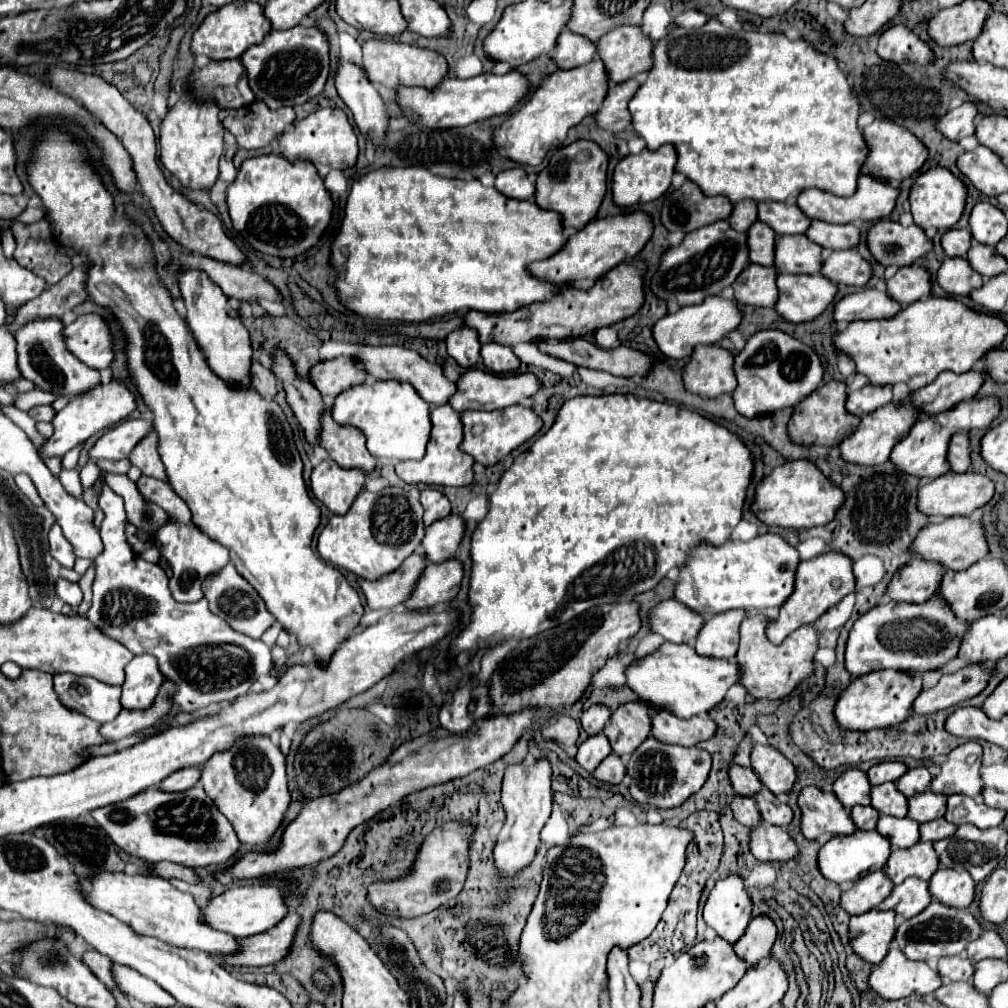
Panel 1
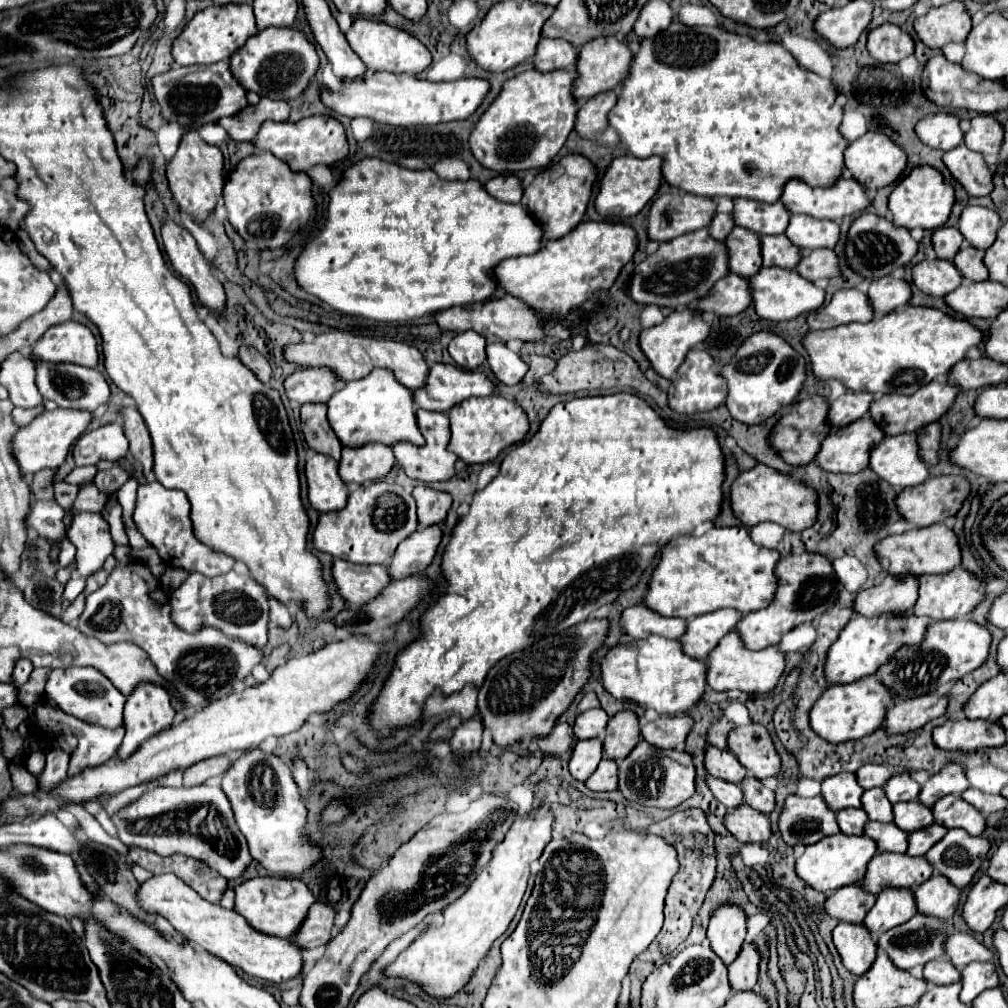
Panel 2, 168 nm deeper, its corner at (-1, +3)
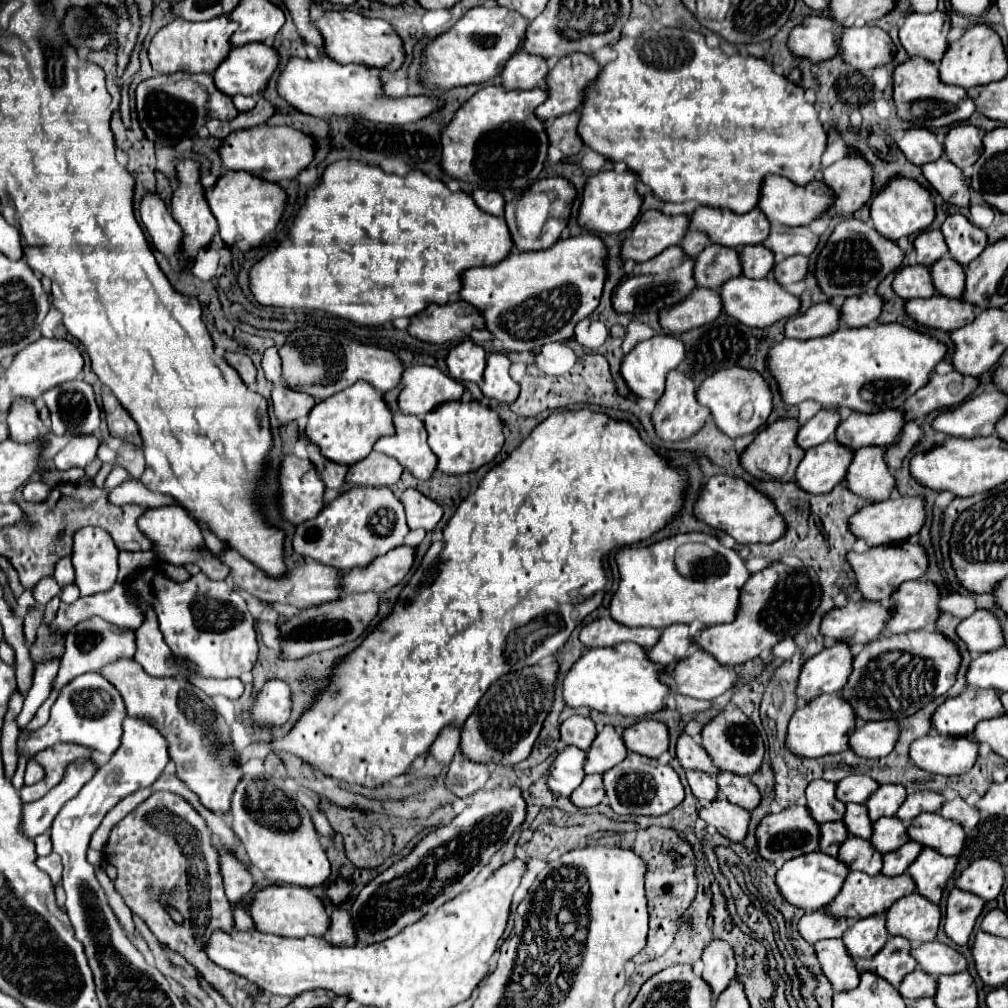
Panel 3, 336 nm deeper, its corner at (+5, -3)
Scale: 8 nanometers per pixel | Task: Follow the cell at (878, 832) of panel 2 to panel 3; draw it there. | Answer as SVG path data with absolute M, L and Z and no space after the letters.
M849 836L839 850L839 860L849 866L849 870L859 870L871 876L881 874L881 852L873 850L873 844L865 838Z

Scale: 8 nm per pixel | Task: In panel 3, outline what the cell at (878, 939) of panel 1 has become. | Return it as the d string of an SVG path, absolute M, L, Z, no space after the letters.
M841 938L815 942L815 952L835 992L853 990L859 984L859 970L855 968L855 960L849 958Z

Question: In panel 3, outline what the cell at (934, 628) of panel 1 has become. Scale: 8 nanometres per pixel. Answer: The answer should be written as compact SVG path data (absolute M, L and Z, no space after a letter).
M835 642L831 648L823 648L809 658L801 670L797 696L801 702L809 702L819 694L841 692L849 670L853 670L853 654L845 642Z

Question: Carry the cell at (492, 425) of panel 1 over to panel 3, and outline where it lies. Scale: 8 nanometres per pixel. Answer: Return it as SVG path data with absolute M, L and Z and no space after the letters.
M455 400L437 406L425 416L429 432L429 446L437 456L437 468L445 474L467 474L489 464L505 444L505 424L493 408L483 406L479 400Z

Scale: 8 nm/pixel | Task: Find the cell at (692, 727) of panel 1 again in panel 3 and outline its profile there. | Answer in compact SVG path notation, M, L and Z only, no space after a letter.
M639 720L625 730L623 740L631 752L649 758L657 758L669 750L669 730L663 722L657 720Z

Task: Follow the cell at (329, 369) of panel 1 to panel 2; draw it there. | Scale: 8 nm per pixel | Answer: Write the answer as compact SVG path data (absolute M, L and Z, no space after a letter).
M303 368L285 378L283 386L285 396L297 404L327 404L325 396L333 396L335 382L333 372L327 368Z

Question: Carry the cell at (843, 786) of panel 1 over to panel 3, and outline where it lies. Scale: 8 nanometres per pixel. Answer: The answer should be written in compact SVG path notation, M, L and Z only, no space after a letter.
M813 780L807 786L807 808L819 824L841 820L845 814L845 804L835 796L837 786L825 780Z

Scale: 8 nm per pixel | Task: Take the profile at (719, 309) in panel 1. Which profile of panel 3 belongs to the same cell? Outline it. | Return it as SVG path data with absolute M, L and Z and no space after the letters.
M657 334L645 342L639 342L625 358L621 364L621 374L627 380L627 386L633 390L633 394L641 396L641 398L651 398L651 400L659 400L661 394L665 392L665 378L669 374L669 370L677 368L681 364L681 360L685 360L685 346L681 344L681 340L677 336L665 336L665 334Z

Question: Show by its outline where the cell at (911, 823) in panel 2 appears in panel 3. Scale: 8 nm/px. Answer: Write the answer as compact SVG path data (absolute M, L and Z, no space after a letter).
M885 816L885 818L879 818L877 822L873 822L871 844L879 852L887 854L891 850L897 850L905 842L909 842L909 834L905 834L905 824L899 818Z

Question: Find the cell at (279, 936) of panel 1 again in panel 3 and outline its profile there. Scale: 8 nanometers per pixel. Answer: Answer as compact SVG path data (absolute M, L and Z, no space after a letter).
M339 908L333 910L325 940L333 942L333 946L355 946L355 930L351 924L349 912Z

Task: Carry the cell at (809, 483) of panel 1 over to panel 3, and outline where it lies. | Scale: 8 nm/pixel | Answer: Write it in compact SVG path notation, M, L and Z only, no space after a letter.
M717 474L709 478L709 482L703 486L695 514L709 526L725 530L741 544L775 542L787 532L787 522L783 514L777 510L777 506L773 506L773 502L769 502L769 498L765 498L763 492L759 492L743 478L733 478L727 474Z

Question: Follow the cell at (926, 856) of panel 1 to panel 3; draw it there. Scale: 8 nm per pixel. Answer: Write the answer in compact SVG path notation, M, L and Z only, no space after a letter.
M849 872L841 892L827 906L827 910L833 916L847 916L851 920L861 920L861 918L867 918L871 914L879 914L879 912L889 910L889 906L893 906L893 902L897 902L899 898L909 896L913 892L915 892L913 878L909 878L909 874L901 874L897 878L885 878L883 874L869 876L869 874L861 874L861 872Z

